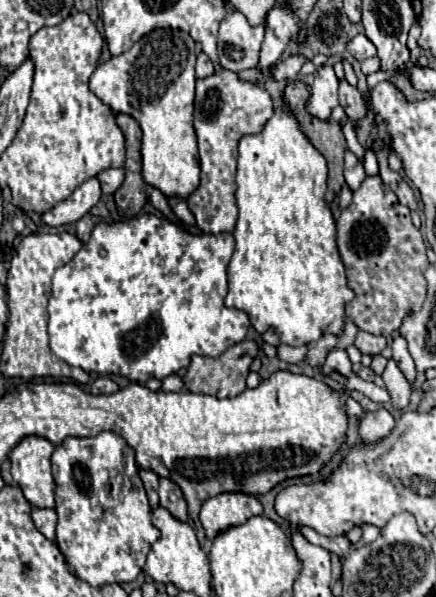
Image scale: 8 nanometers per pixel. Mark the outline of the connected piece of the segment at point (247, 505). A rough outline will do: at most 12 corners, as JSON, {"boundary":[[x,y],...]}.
{"boundary":[[222,493],[204,501],[200,523],[212,541],[262,515],[256,497]]}

